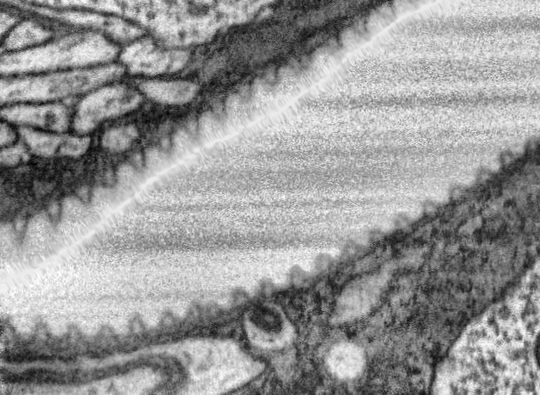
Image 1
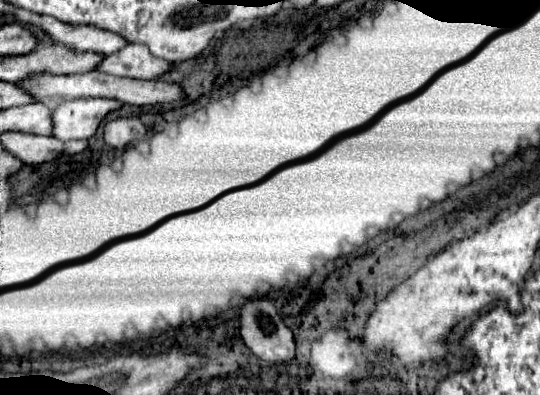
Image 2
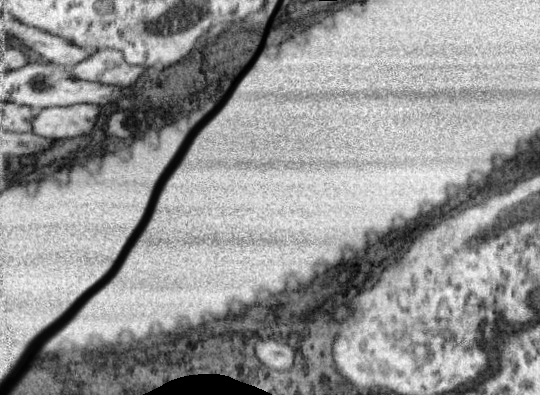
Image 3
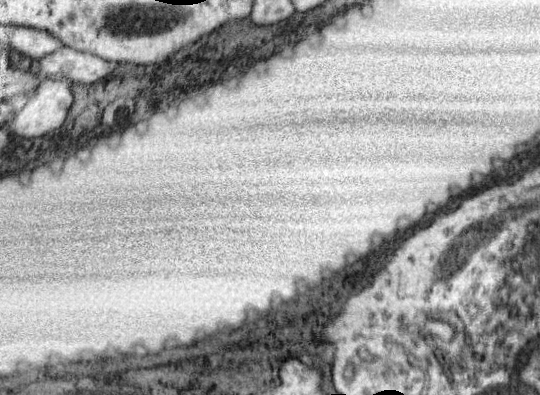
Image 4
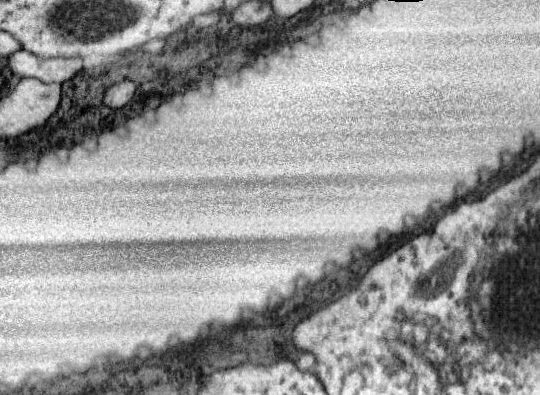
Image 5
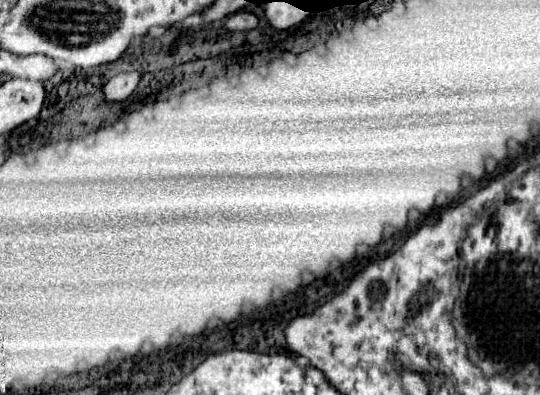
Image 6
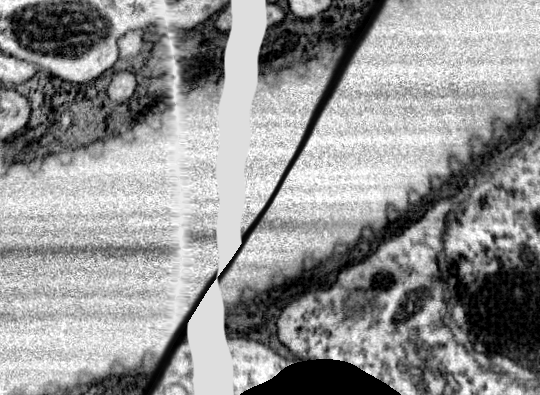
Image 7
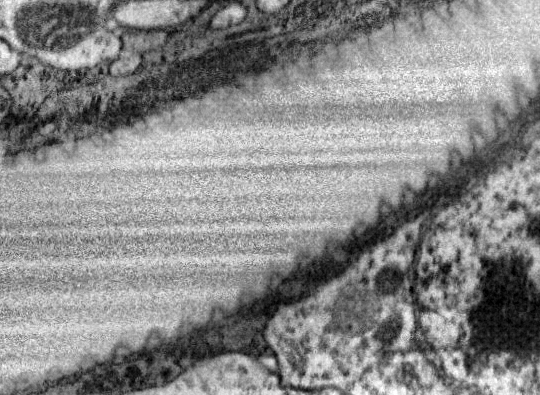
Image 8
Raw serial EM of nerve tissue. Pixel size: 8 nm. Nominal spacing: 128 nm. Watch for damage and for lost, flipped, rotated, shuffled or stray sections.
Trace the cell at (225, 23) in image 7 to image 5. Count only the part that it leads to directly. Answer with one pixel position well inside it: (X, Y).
(253, 12)

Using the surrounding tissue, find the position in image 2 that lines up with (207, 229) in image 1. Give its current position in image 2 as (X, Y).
(197, 223)

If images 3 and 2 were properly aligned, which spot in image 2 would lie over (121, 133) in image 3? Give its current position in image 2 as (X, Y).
(115, 132)

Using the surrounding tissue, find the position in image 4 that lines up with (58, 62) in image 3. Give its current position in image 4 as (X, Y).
(59, 52)

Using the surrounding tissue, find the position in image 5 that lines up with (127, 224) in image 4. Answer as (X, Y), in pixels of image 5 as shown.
(128, 226)

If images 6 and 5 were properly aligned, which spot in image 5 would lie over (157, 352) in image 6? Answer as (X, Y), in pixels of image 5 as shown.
(157, 356)

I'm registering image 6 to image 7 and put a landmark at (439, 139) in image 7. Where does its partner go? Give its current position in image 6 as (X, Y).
(449, 147)

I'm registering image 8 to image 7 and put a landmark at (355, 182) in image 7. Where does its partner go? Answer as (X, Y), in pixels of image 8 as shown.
(352, 191)

